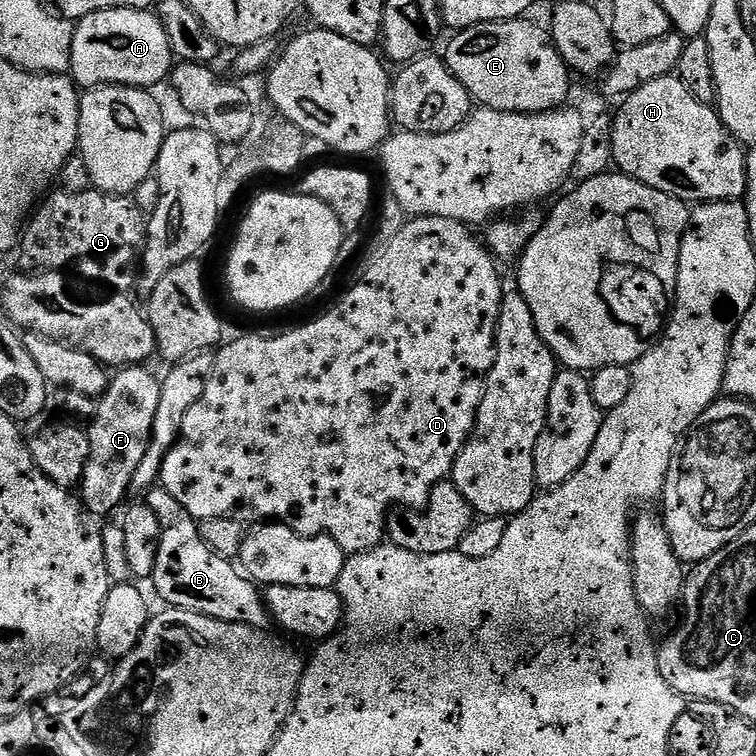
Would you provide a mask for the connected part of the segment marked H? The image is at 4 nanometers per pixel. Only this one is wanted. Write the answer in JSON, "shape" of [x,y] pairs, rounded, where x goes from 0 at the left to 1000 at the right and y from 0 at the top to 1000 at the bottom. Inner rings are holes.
{"shape":[[[898,99],[854,108],[854,114],[829,123],[823,136],[810,160],[810,217],[824,231],[915,272],[985,263],[989,251],[985,197],[954,161],[951,147],[918,130]]]}

